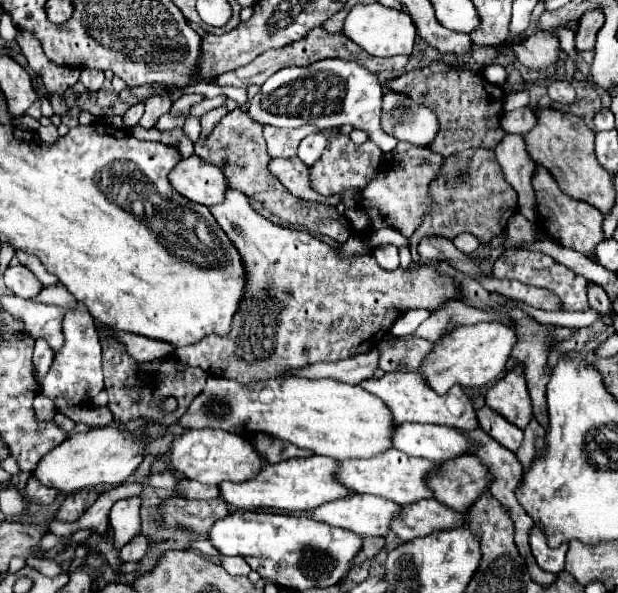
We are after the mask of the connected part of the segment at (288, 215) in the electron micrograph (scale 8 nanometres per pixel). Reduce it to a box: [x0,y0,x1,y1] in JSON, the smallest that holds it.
[194,109,352,243]

